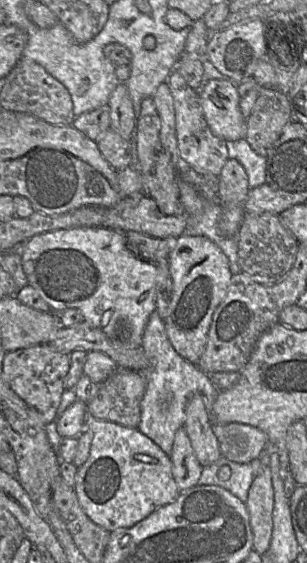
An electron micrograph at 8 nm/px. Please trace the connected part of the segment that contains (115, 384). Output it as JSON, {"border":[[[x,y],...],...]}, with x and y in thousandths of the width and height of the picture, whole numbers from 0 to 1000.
{"border":[[[384,657],[332,682],[283,718],[283,739],[319,748],[450,762],[459,712],[476,694],[469,663]]]}

